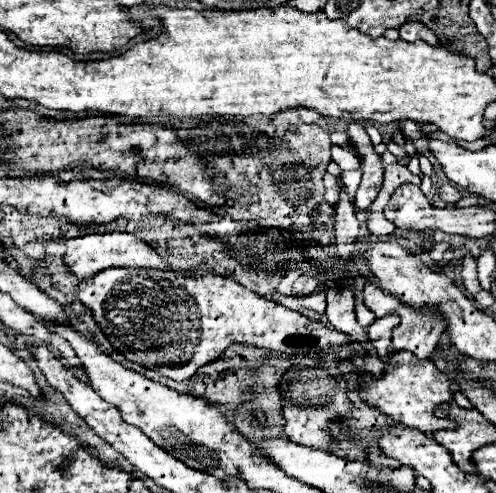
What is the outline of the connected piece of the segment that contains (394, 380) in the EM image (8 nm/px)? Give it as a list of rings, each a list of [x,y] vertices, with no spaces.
[[[393,352],[389,360],[385,362],[385,370],[381,378],[373,378],[369,372],[359,372],[359,370],[355,370],[355,374],[359,376],[359,384],[357,384],[359,398],[371,408],[389,416],[393,422],[419,428],[421,432],[427,432],[427,434],[455,428],[453,420],[433,416],[433,410],[437,404],[453,400],[453,390],[447,376],[439,372],[431,360],[419,360],[411,352]]]

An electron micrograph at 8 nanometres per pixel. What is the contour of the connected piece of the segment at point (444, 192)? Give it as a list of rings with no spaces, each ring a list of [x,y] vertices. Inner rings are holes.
[[[451,184],[441,186],[441,188],[439,188],[439,196],[441,196],[441,200],[447,202],[447,204],[455,204],[455,202],[459,202],[459,200],[463,198],[461,192],[459,192],[455,186],[451,186]]]

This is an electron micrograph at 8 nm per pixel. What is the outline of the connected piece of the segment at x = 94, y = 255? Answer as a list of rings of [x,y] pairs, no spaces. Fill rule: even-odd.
[[[105,232],[105,234],[87,234],[67,240],[67,250],[63,254],[63,264],[75,274],[79,280],[93,276],[103,268],[167,268],[167,260],[163,260],[149,244],[137,240],[129,232]]]

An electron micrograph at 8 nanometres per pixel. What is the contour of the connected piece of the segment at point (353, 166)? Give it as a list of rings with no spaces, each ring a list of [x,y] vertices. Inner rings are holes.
[[[333,146],[333,160],[341,166],[341,170],[357,170],[359,160],[353,150],[343,150],[341,146]]]

